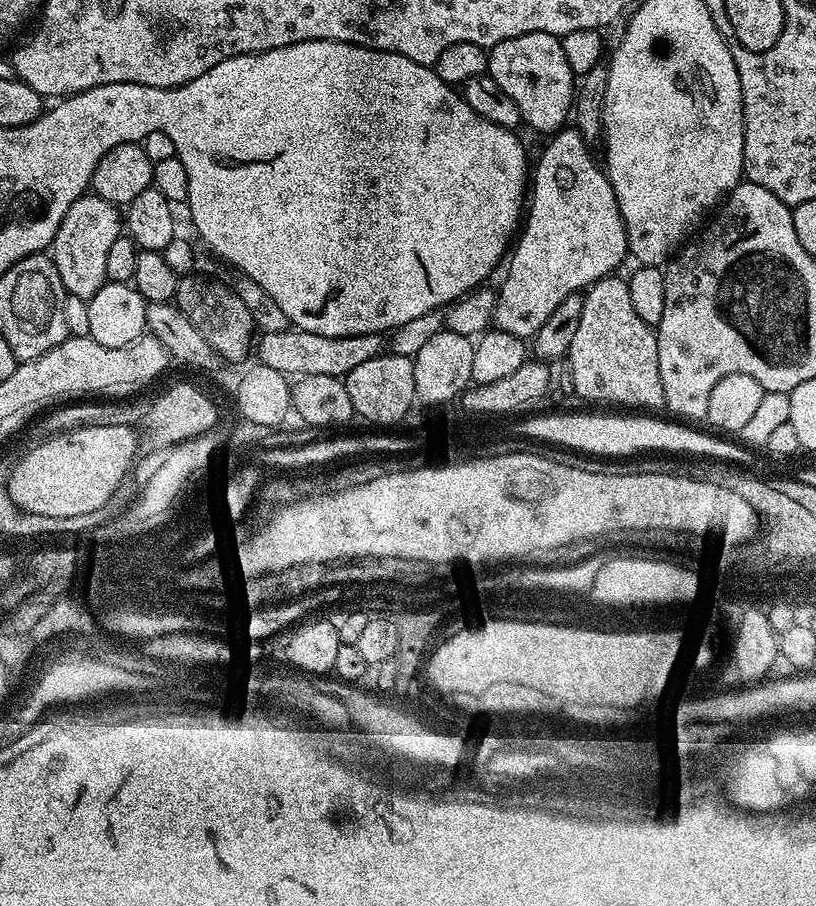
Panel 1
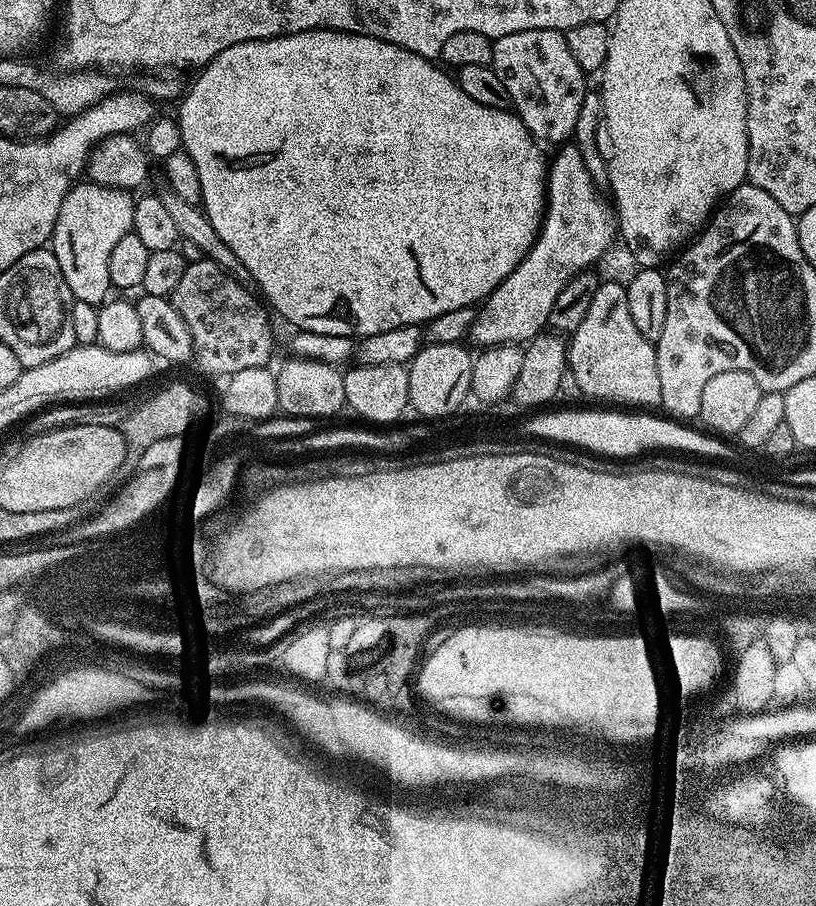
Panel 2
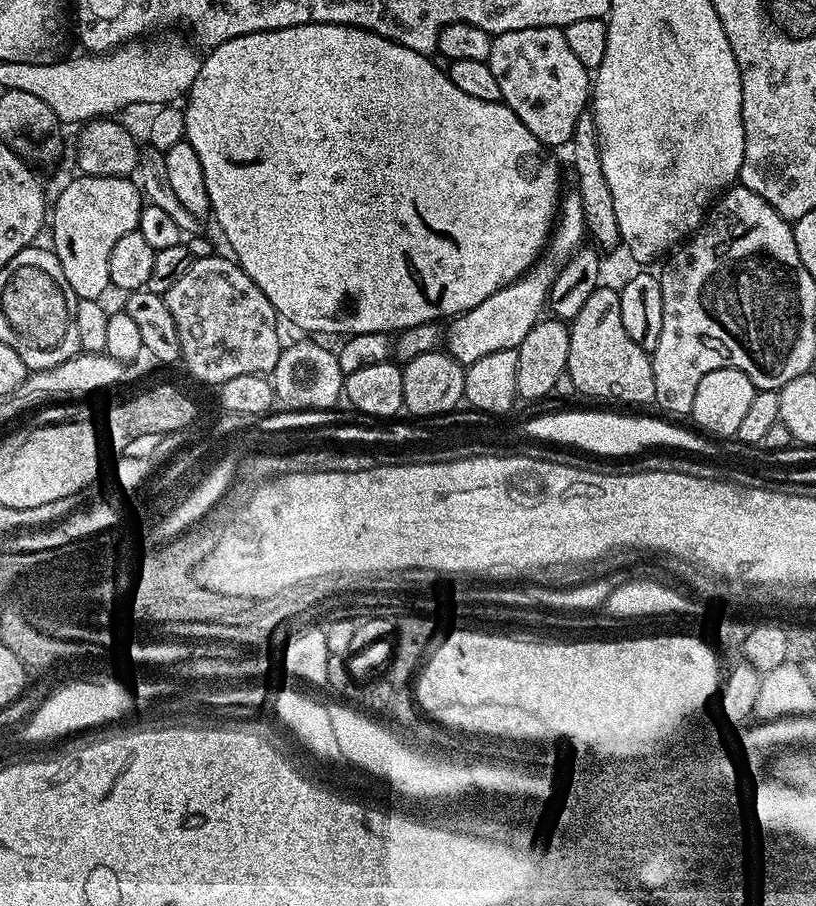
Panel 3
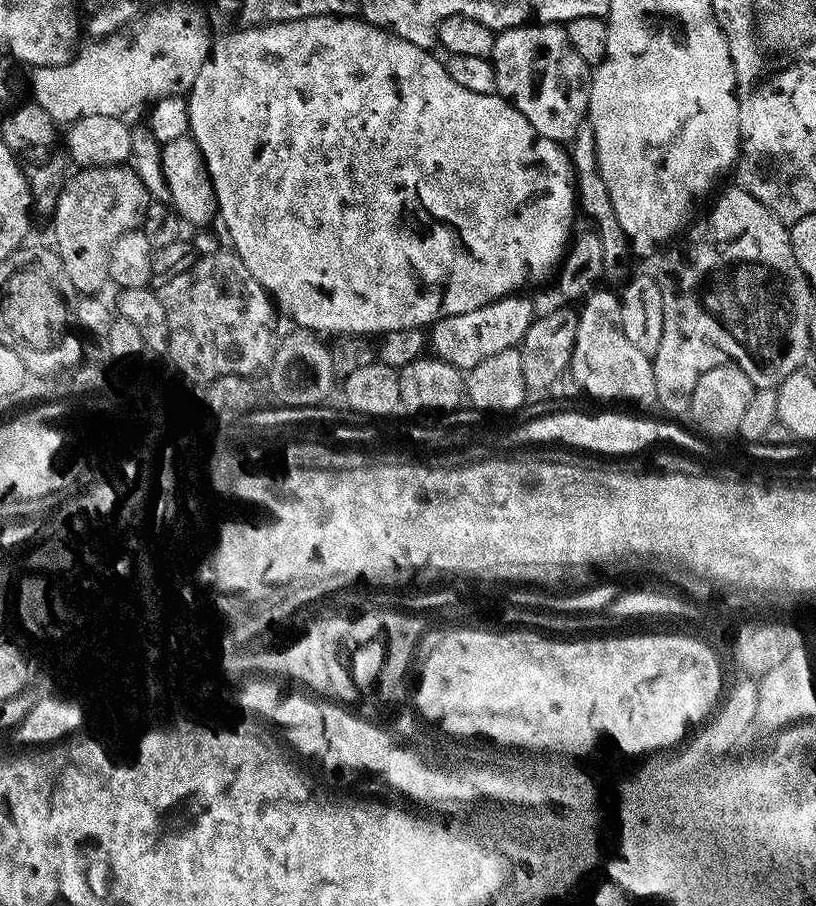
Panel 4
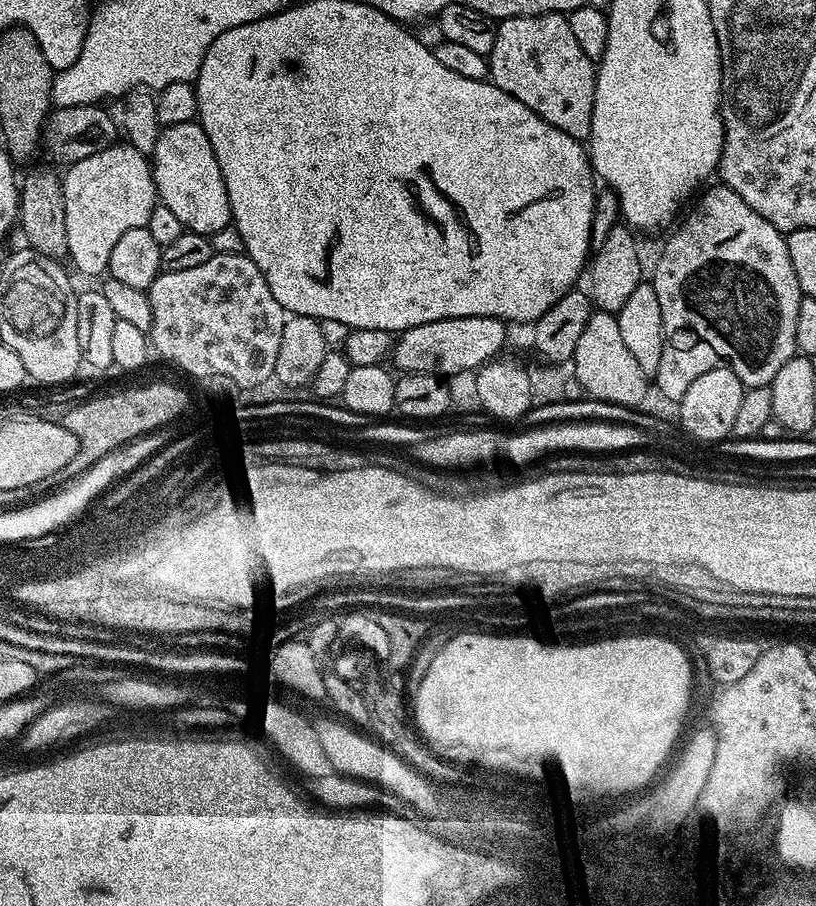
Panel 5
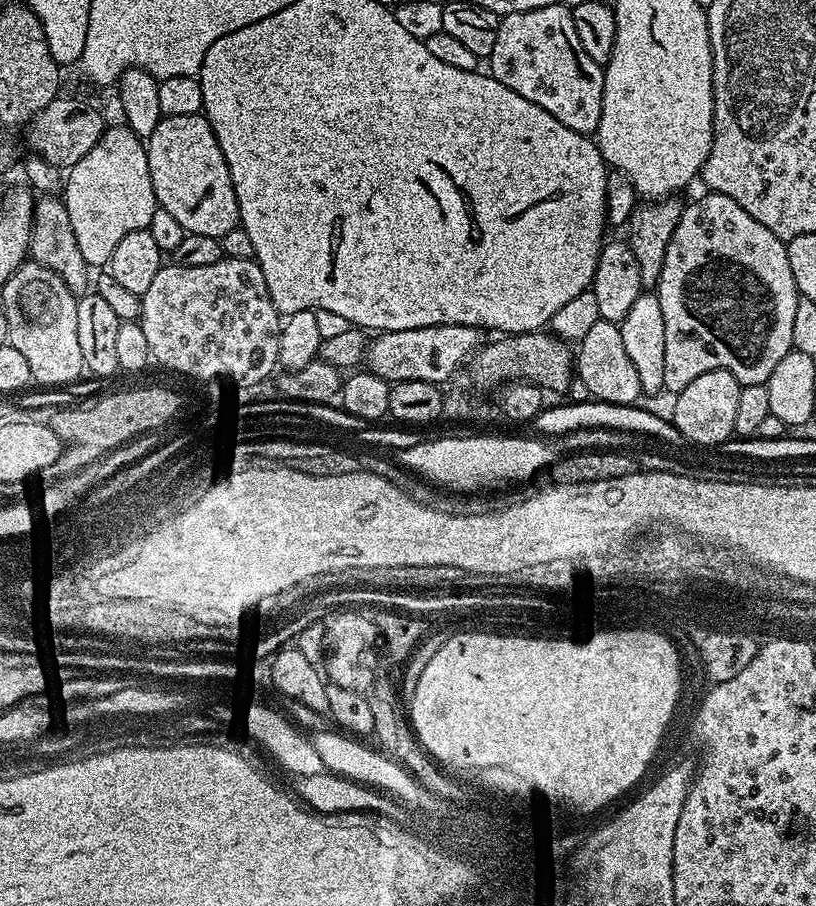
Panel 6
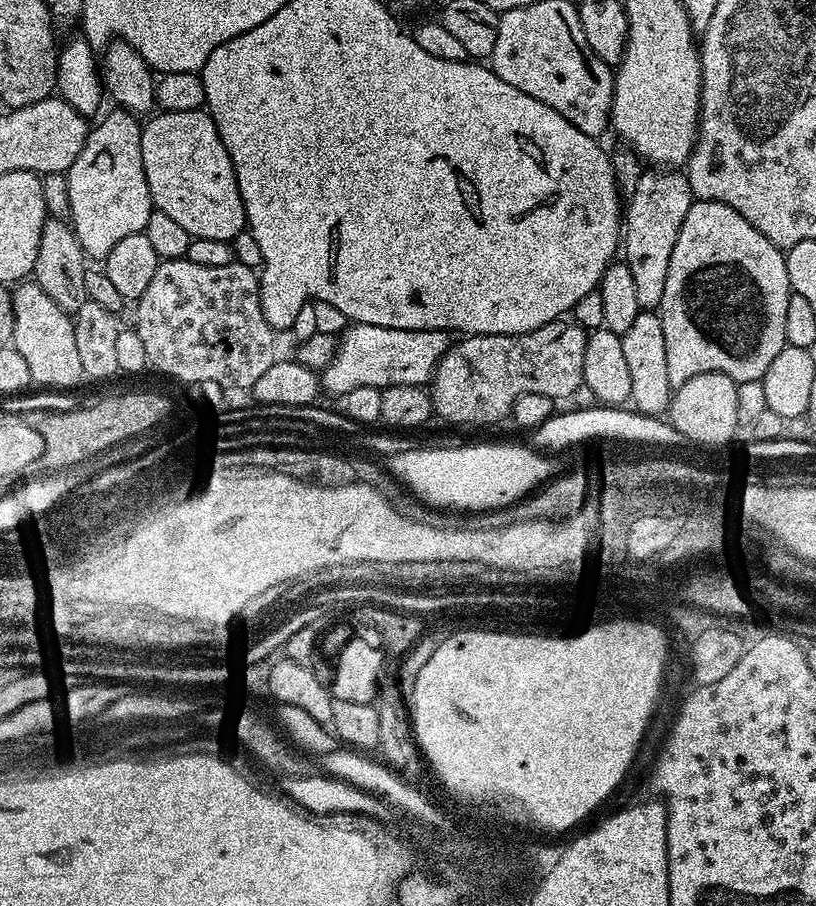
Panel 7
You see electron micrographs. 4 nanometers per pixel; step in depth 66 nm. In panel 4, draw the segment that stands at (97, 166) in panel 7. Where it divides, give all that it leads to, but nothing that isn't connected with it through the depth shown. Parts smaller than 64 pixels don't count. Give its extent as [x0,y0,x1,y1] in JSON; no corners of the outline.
[50,164,150,294]

